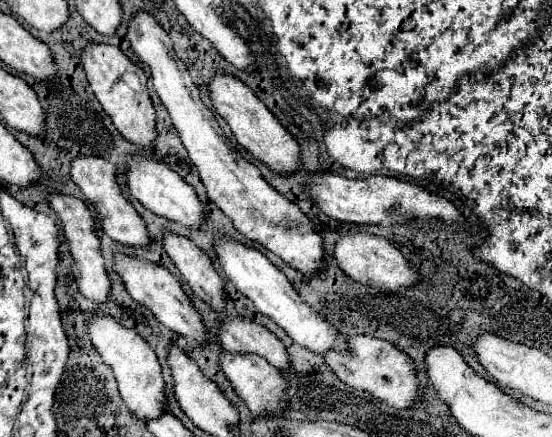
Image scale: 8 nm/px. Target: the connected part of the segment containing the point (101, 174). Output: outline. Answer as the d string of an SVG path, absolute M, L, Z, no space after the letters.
M75 157L71 161L71 181L81 189L81 193L87 197L89 203L93 203L97 219L101 221L101 229L113 239L123 245L147 245L149 235L145 231L145 223L139 217L139 213L133 209L133 205L121 195L121 189L115 181L117 167L101 157Z

